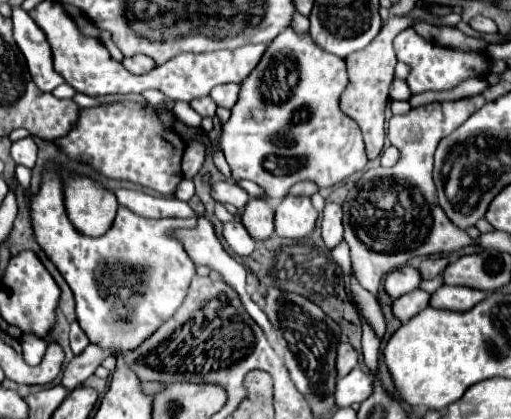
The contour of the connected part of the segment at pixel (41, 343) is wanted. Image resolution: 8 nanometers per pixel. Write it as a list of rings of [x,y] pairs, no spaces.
[[[24,335],[24,343],[22,343],[22,353],[24,353],[24,361],[28,365],[40,365],[42,357],[44,357],[44,349],[46,349],[46,341],[34,335]]]

